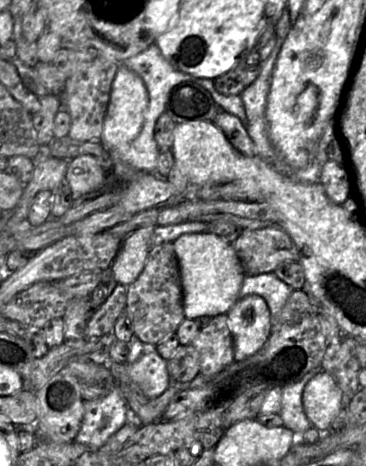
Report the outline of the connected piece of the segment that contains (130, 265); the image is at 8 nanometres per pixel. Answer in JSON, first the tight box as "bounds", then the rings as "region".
{"bounds":[110,226,154,286],"region":[[[154,226],[139,228],[128,234],[120,247],[110,270],[119,284],[128,286],[144,268]]]}

